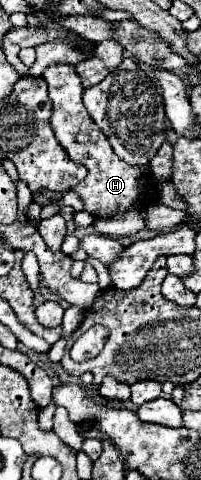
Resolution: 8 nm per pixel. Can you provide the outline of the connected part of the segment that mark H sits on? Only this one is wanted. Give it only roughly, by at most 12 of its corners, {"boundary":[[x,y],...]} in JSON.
{"boundary":[[71,64],[49,66],[51,128],[89,176],[75,192],[107,220],[155,198],[149,168],[115,156]]}

